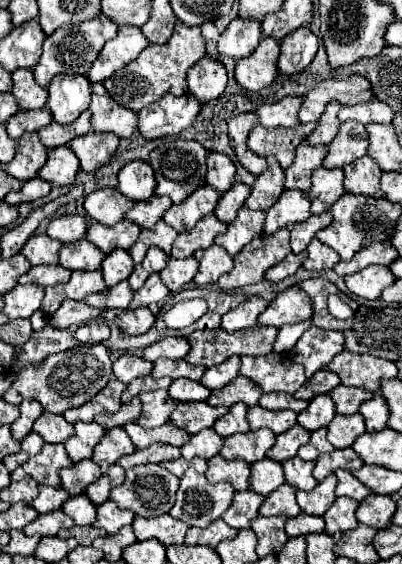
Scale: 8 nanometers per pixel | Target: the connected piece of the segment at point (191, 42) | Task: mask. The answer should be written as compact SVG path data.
M177 21L171 39L165 45L147 45L141 51L141 55L137 57L137 61L119 69L103 85L105 85L107 93L121 107L127 107L127 109L137 113L145 105L157 101L163 93L171 93L171 95L177 95L177 97L183 95L187 91L185 73L201 57L205 57L205 39L201 37L201 29L199 27L187 27L187 25L181 25L181 21Z

